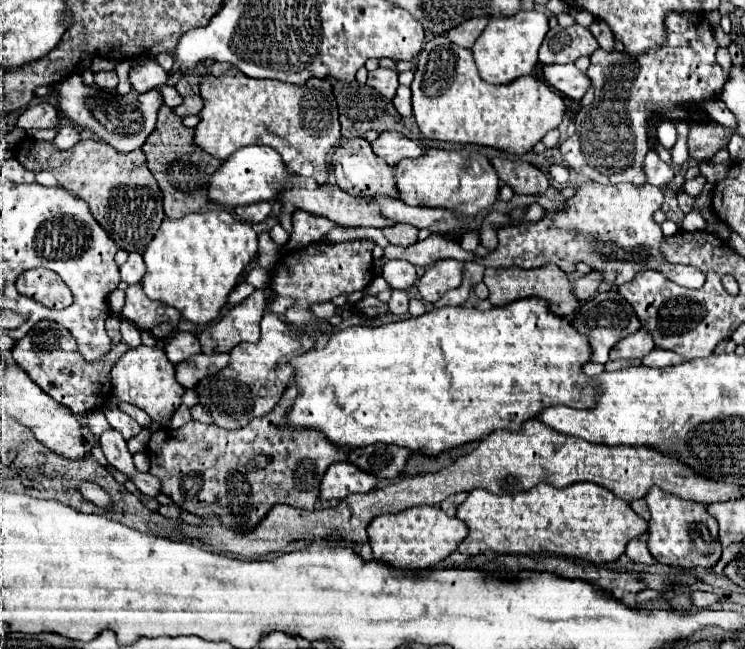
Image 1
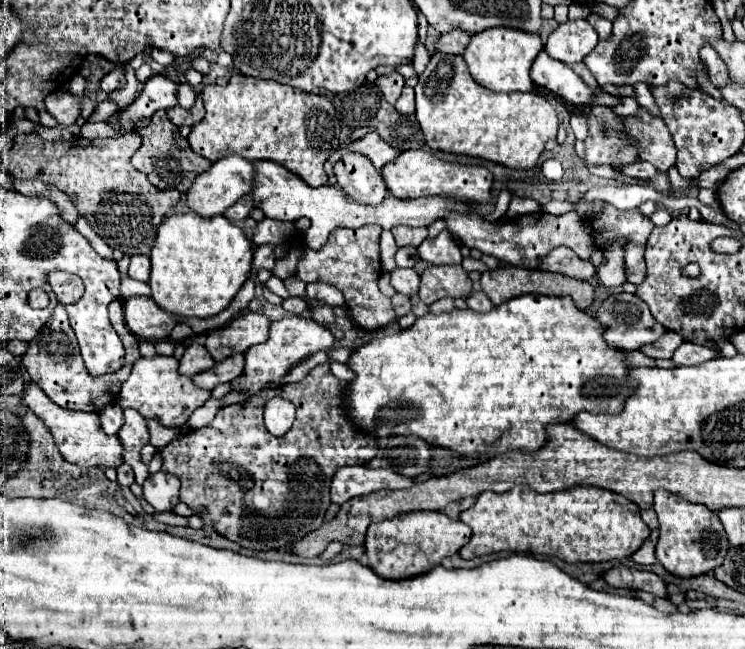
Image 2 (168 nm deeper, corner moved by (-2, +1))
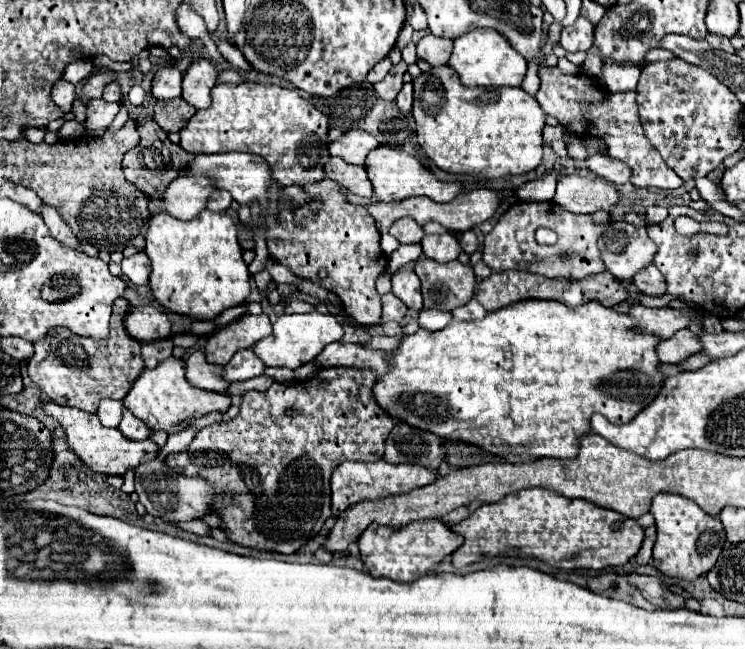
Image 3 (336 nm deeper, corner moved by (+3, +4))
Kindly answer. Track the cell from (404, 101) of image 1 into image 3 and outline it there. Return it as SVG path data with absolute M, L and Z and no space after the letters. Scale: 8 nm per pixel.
M404 84L400 94L396 96L396 104L398 108L402 108L402 112L410 112L412 110L412 84Z

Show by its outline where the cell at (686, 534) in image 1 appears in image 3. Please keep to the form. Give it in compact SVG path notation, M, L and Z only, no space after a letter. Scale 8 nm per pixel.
M670 492L656 494L652 498L650 512L656 518L656 530L658 530L652 562L664 576L696 580L716 564L726 540L724 528L718 518L706 514L694 500Z

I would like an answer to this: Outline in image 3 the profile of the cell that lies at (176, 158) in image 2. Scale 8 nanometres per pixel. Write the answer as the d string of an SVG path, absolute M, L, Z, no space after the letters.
M142 118L138 122L138 132L140 132L138 146L128 150L124 154L124 160L122 160L124 176L150 200L162 200L168 184L190 166L190 162L196 158L196 154L182 150L178 144L172 144L168 134L164 134L162 128L158 128L154 118Z

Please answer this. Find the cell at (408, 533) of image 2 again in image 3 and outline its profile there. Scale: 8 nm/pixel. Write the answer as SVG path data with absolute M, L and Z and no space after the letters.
M414 520L410 524L388 528L380 524L370 524L362 536L358 538L360 546L360 558L368 572L374 578L390 578L394 582L414 582L420 576L426 576L434 566L448 554L452 554L460 544L464 542L464 536L458 532L452 532L442 520Z

